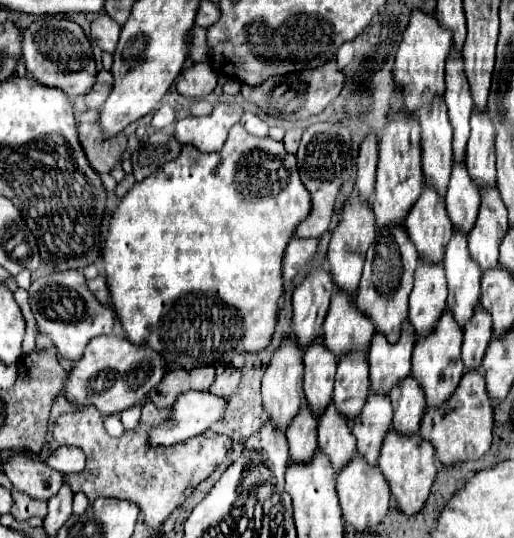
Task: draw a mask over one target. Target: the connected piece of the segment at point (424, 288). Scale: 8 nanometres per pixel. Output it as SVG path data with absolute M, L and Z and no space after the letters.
M417 261L415 269L415 285L409 295L409 321L415 325L417 337L425 337L431 333L435 321L441 317L447 301L447 281L445 281L445 269L443 263L427 263L427 261Z

